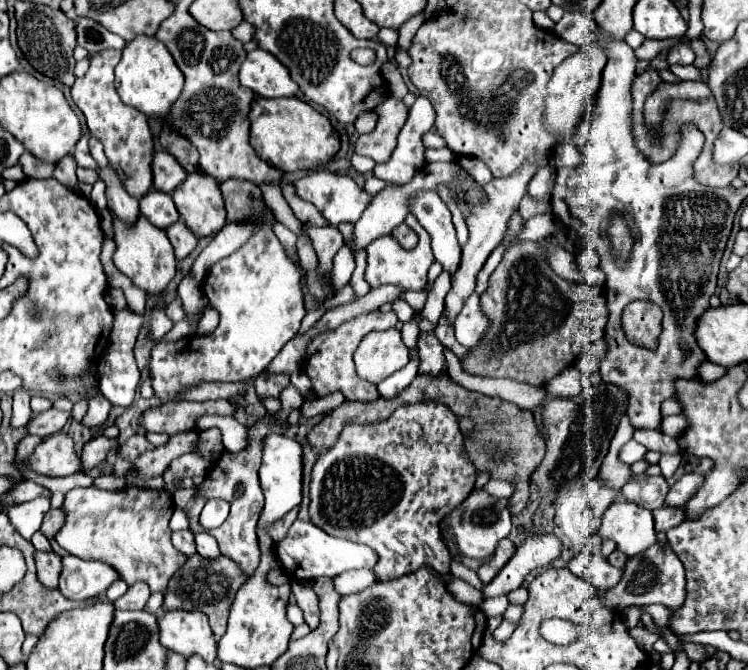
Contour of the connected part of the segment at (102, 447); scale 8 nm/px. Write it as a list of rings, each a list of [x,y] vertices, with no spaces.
[[[95,436],[83,446],[81,452],[81,472],[89,472],[91,468],[99,466],[107,454],[117,454],[117,440],[115,438],[105,438],[105,436]]]

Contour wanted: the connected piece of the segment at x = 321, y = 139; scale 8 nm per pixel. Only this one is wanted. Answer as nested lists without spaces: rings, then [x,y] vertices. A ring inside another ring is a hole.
[[[257,98],[251,114],[251,146],[271,166],[283,172],[315,170],[327,164],[341,148],[339,134],[327,116],[299,98]]]

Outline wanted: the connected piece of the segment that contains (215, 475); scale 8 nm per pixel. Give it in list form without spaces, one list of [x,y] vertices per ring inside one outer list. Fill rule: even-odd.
[[[289,384],[281,392],[281,398],[279,400],[283,404],[283,410],[277,416],[279,424],[271,424],[271,422],[265,420],[265,422],[259,422],[253,428],[249,428],[249,448],[245,452],[241,452],[241,454],[229,454],[229,452],[225,452],[219,458],[217,466],[209,472],[205,484],[201,486],[201,494],[197,498],[195,498],[195,488],[191,488],[191,490],[185,490],[185,488],[183,490],[177,490],[175,496],[173,496],[175,504],[181,506],[187,512],[189,524],[191,524],[191,530],[193,532],[203,532],[203,528],[199,524],[199,512],[201,512],[205,500],[209,500],[209,498],[221,498],[221,500],[229,502],[231,510],[229,510],[227,520],[219,528],[209,530],[209,534],[215,536],[221,554],[225,554],[231,560],[235,560],[243,568],[243,572],[247,572],[247,576],[251,576],[255,572],[255,568],[259,566],[259,542],[257,542],[257,534],[255,534],[255,524],[257,524],[259,512],[263,508],[263,492],[259,488],[259,476],[257,476],[259,466],[261,466],[261,442],[263,442],[263,438],[269,432],[277,432],[277,434],[283,434],[285,432],[285,428],[287,428],[287,414],[293,408],[299,408],[301,406],[303,396],[301,396],[301,392],[293,384]]]

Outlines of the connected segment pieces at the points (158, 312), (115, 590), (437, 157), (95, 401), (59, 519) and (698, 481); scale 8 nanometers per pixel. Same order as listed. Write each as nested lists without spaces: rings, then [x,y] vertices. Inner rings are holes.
[[[155,306],[155,308],[153,308],[153,320],[151,320],[149,338],[151,338],[151,340],[161,340],[171,328],[173,328],[173,322],[169,320],[159,306]]]
[[[119,580],[119,582],[113,582],[113,586],[109,586],[109,588],[107,588],[105,596],[107,596],[107,600],[109,600],[109,602],[115,602],[117,598],[121,598],[121,596],[125,594],[125,590],[127,590],[127,584],[125,584],[123,580]]]
[[[445,146],[441,150],[431,150],[427,148],[425,150],[425,162],[431,164],[431,162],[449,162],[449,160],[455,160],[455,154]]]
[[[97,392],[89,400],[89,412],[83,418],[83,424],[87,424],[87,426],[101,426],[107,420],[109,410],[111,410],[111,402],[107,402],[107,398],[101,396],[101,392]]]
[[[49,510],[49,514],[43,518],[43,534],[47,538],[53,538],[57,534],[57,530],[61,530],[65,522],[65,512],[63,510]]]
[[[685,474],[681,476],[671,488],[669,488],[669,494],[665,498],[665,506],[673,506],[673,508],[683,508],[691,498],[693,494],[701,488],[703,484],[703,476],[701,474]]]

